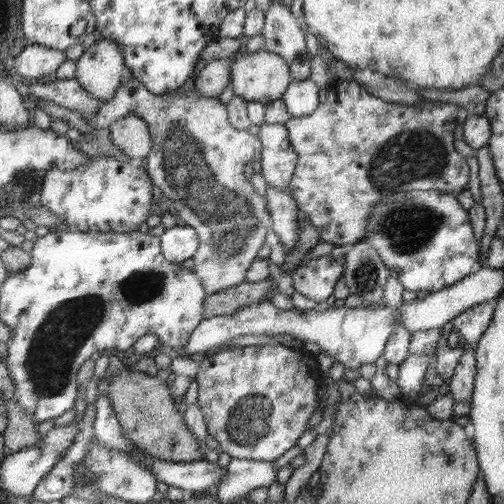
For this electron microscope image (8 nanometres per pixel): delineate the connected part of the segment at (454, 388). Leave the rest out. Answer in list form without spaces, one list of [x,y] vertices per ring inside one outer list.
[[[475,347],[466,350],[460,358],[454,374],[448,382],[449,391],[452,392],[455,402],[471,403],[474,378],[476,376],[476,352]]]

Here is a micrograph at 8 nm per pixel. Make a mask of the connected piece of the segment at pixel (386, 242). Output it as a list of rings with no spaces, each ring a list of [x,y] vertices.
[[[410,190],[410,192],[390,192],[382,198],[368,220],[365,238],[379,253],[385,266],[399,277],[405,290],[428,290],[439,292],[452,287],[477,269],[480,252],[475,238],[468,212],[458,204],[452,194],[444,194],[438,190]]]

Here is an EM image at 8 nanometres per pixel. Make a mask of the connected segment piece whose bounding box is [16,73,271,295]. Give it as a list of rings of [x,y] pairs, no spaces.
[[[127,73],[127,75],[124,76],[123,82],[120,85],[119,90],[116,91],[114,97],[106,102],[98,101],[96,97],[92,97],[87,89],[85,89],[76,78],[57,79],[55,82],[41,83],[37,80],[24,79],[23,77],[16,75],[16,88],[19,89],[20,93],[24,93],[24,95],[33,94],[33,96],[38,96],[38,98],[44,98],[44,100],[50,100],[50,102],[60,104],[64,106],[64,108],[68,108],[68,110],[76,110],[78,114],[82,114],[82,118],[84,118],[86,122],[90,122],[90,124],[96,129],[106,128],[107,126],[109,127],[116,118],[124,117],[128,114],[136,114],[140,116],[140,118],[143,118],[149,126],[149,131],[152,137],[152,150],[150,150],[146,156],[146,162],[148,162],[146,164],[146,166],[148,166],[148,174],[150,175],[153,184],[158,186],[166,198],[171,201],[170,206],[174,209],[176,213],[175,216],[178,217],[178,219],[182,219],[184,224],[188,224],[188,226],[194,228],[196,232],[200,234],[200,241],[204,242],[199,256],[194,258],[196,264],[193,272],[200,278],[200,281],[203,282],[207,295],[226,291],[228,288],[236,287],[238,284],[243,284],[246,281],[246,274],[248,273],[252,262],[259,257],[260,250],[264,245],[264,240],[266,240],[266,232],[268,232],[268,224],[270,224],[271,214],[268,214],[268,210],[266,210],[266,200],[254,190],[254,186],[250,184],[250,180],[244,176],[242,170],[244,170],[246,164],[261,158],[261,155],[263,154],[263,143],[258,136],[254,136],[254,133],[251,133],[249,130],[241,131],[230,124],[227,113],[227,104],[222,103],[219,97],[204,97],[204,95],[198,95],[198,89],[191,85],[191,83],[189,83],[189,85],[181,92],[174,95],[170,94],[170,96],[168,96],[168,94],[156,94],[152,92],[151,89],[148,89],[143,84],[143,81],[138,80],[138,78],[132,76],[130,73]]]

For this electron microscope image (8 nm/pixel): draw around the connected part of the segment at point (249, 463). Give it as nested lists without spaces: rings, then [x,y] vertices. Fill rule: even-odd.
[[[232,458],[222,474],[217,497],[222,503],[233,503],[260,487],[276,482],[276,466],[272,462]]]

